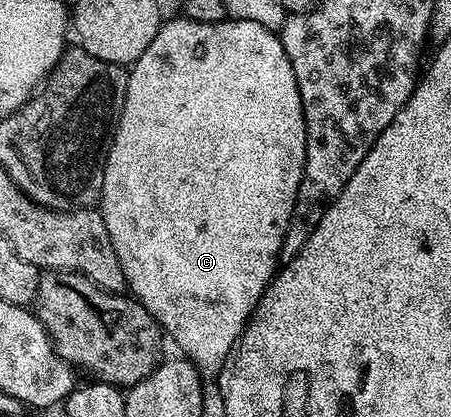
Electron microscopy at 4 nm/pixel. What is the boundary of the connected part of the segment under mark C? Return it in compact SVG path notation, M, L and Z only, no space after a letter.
M186 17L178 18L168 18L153 41L149 42L148 48L129 67L125 101L119 109L119 125L111 136L111 148L103 166L103 194L99 196L97 210L103 216L105 229L109 229L109 241L113 241L117 261L125 273L127 291L166 334L167 331L171 334L172 341L184 351L180 352L200 372L207 373L228 362L255 307L277 274L281 241L295 208L297 189L305 178L307 130L297 77L283 48L283 40L276 32L265 29L265 25L257 25L257 21L230 17L221 23L197 23Z

